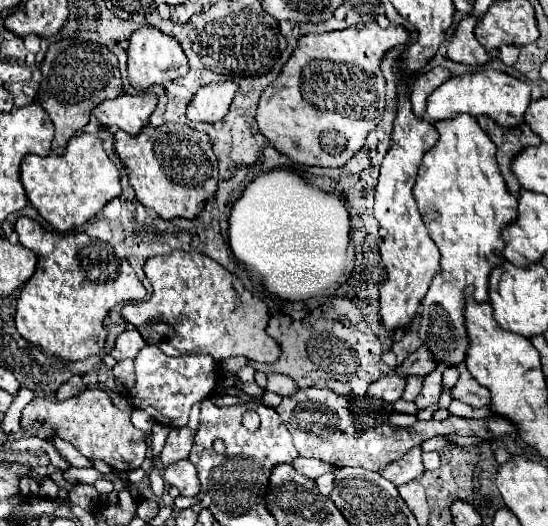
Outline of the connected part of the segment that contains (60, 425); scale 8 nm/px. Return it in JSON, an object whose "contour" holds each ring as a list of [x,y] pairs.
{"contour":[[[87,387],[75,397],[65,401],[53,401],[49,397],[33,397],[25,407],[25,421],[49,423],[49,427],[61,437],[73,443],[87,459],[101,459],[111,465],[115,471],[133,471],[139,469],[147,453],[147,433],[139,431],[131,423],[127,411],[113,407],[109,395],[97,387]]]}

